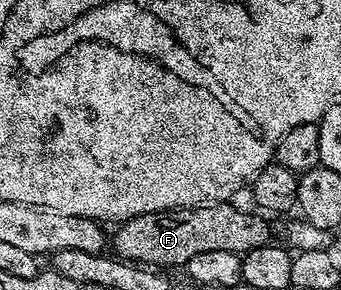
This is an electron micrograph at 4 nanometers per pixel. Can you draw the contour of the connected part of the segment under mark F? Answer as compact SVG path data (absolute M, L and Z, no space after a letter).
M205 203L199 207L129 217L117 228L120 230L116 233L114 253L129 263L143 263L148 267L184 267L194 255L202 255L202 251L230 251L243 255L270 241L268 225L263 221L265 218L259 212L251 212L235 209L232 203Z

